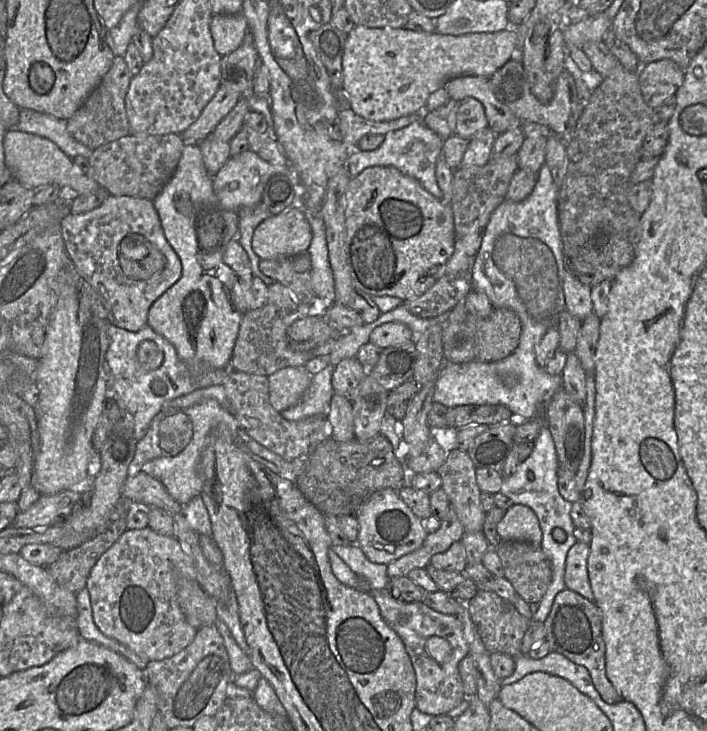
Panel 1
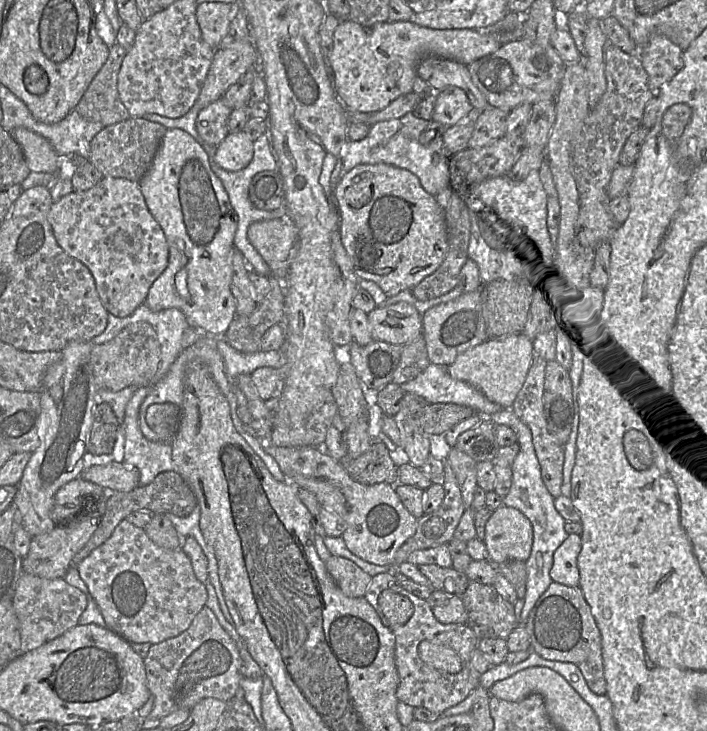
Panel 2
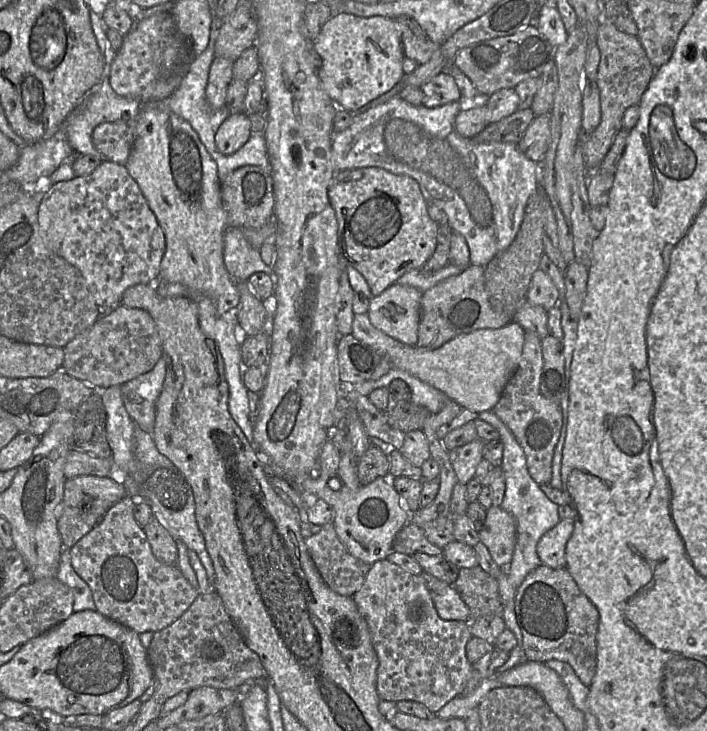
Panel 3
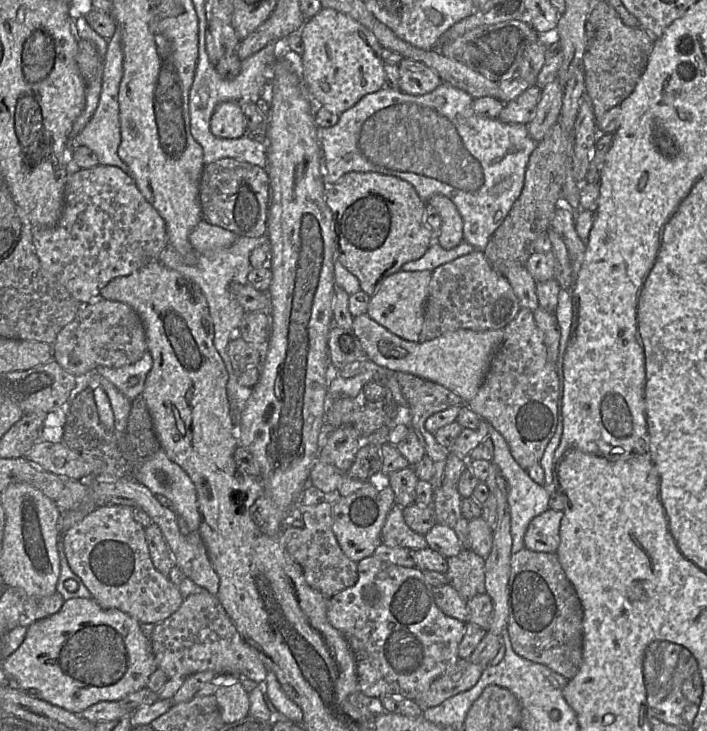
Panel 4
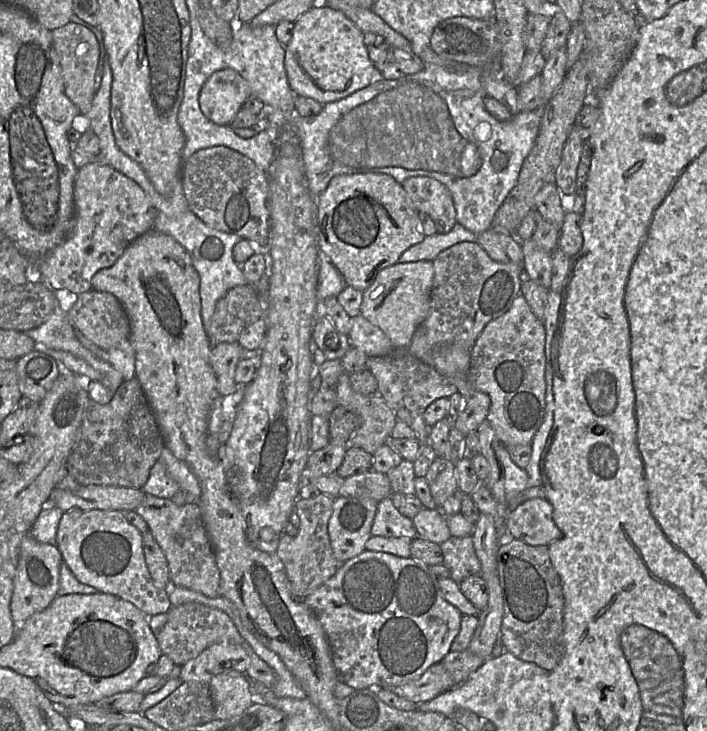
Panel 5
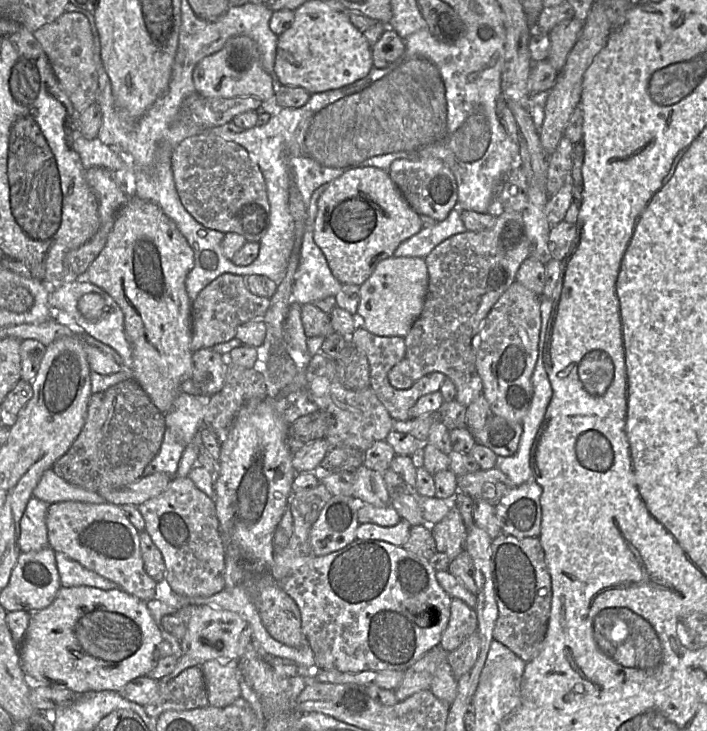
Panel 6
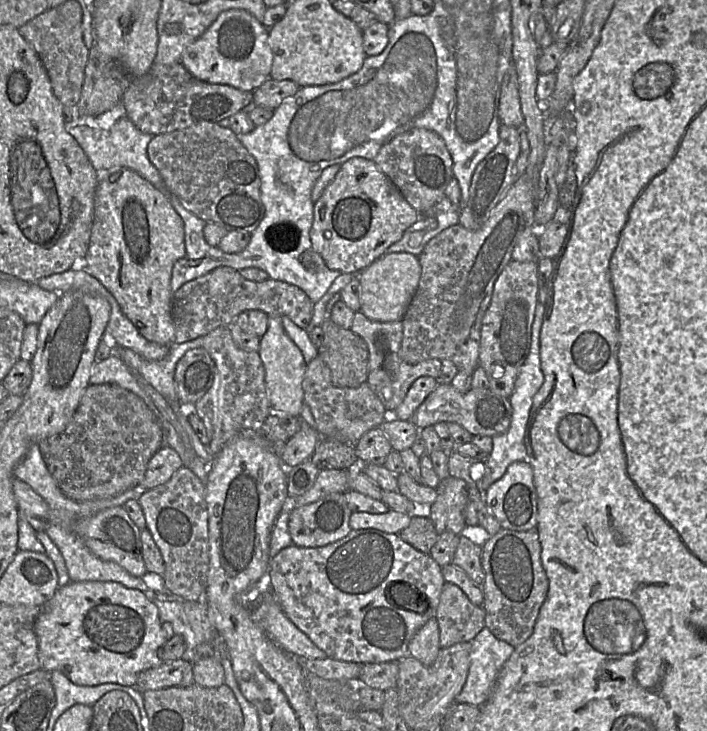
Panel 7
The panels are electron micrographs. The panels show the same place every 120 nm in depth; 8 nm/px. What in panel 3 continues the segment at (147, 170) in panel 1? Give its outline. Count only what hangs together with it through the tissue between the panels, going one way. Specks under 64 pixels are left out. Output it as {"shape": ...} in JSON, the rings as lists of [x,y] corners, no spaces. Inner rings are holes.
{"shape":[[[136,121],[105,122],[92,132],[92,142],[104,160],[126,164],[134,145]]]}

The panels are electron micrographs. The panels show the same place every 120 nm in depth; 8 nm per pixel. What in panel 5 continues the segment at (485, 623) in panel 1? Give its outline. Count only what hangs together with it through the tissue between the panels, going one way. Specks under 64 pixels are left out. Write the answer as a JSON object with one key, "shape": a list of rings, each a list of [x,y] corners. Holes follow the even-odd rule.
{"shape":[[[451,536],[440,545],[443,563],[456,583],[471,575],[481,575],[481,563],[476,555],[472,537]]]}

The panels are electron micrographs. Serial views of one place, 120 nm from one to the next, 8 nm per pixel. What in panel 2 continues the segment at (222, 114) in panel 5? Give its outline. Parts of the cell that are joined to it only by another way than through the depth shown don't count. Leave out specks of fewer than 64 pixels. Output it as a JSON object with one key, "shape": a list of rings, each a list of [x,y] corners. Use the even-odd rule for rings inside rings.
{"shape":[[[244,130],[228,133],[216,149],[215,162],[227,171],[242,170],[253,158],[253,146],[253,141]]]}

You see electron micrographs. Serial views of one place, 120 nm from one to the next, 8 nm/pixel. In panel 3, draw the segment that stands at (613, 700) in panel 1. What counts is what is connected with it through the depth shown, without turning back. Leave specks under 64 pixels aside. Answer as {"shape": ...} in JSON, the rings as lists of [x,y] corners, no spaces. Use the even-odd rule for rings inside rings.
{"shape":[[[540,564],[531,571],[516,590],[515,613],[521,629],[522,648],[526,659],[530,662],[546,662],[559,660],[568,663],[581,682],[589,687],[593,681],[597,667],[597,631],[599,613],[590,600],[580,591],[567,569],[553,569]]]}

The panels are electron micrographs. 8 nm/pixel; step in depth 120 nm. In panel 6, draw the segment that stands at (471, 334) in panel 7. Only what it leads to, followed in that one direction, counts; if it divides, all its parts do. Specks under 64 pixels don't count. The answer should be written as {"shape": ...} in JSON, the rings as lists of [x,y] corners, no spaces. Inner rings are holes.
{"shape":[[[504,209],[493,227],[456,234],[425,258],[429,283],[423,310],[404,337],[406,354],[388,374],[396,389],[407,389],[426,374],[440,372],[456,387],[456,400],[468,407],[483,394],[476,369],[478,335],[494,304],[517,281],[521,264],[530,256],[530,241],[522,213]]]}

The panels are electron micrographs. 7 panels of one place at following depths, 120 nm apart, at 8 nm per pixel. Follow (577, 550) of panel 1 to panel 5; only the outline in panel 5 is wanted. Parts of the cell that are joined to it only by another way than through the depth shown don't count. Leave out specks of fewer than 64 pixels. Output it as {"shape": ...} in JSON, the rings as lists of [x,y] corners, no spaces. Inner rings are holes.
{"shape":[[[537,497],[506,513],[503,533],[533,546],[548,546],[562,536],[553,520],[553,506],[545,498]]]}

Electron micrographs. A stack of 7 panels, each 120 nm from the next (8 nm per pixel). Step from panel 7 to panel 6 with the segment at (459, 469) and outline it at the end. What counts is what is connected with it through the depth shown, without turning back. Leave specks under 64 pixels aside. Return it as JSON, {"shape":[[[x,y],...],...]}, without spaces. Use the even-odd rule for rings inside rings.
{"shape":[[[492,468],[456,476],[459,492],[466,493],[472,499],[483,499],[496,505],[515,485],[501,470]]]}

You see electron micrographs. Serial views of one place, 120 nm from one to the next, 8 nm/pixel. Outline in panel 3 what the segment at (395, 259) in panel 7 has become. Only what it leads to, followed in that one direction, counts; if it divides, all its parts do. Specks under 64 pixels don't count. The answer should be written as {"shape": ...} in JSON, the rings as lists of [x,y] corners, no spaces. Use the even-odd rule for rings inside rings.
{"shape":[[[394,283],[370,299],[367,316],[384,334],[399,342],[415,346],[423,292],[408,285]]]}

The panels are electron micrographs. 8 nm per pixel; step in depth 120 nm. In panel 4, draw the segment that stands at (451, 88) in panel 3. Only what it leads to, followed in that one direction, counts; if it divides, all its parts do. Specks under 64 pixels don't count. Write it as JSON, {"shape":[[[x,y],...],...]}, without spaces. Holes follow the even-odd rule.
{"shape":[[[404,58],[398,64],[399,89],[410,95],[424,95],[435,90],[442,79],[425,64]]]}

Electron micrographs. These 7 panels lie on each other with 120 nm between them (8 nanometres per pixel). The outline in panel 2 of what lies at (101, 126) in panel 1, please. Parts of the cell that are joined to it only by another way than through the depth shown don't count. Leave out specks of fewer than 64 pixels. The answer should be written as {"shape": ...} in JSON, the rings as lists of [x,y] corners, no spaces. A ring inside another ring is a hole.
{"shape":[[[119,43],[109,48],[109,56],[101,70],[94,77],[75,110],[85,119],[100,122],[104,127],[117,124],[130,118],[118,93],[118,74],[127,51]]]}

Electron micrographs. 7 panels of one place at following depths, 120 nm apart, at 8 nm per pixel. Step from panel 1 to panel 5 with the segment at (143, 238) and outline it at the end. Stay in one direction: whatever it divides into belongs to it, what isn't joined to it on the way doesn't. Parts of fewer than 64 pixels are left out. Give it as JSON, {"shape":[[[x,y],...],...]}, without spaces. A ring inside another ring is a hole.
{"shape":[[[102,161],[86,164],[78,170],[74,183],[76,219],[69,237],[39,261],[40,272],[53,291],[77,296],[92,289],[91,280],[101,269],[111,267],[139,236],[154,229],[157,209],[145,191],[131,178]]]}

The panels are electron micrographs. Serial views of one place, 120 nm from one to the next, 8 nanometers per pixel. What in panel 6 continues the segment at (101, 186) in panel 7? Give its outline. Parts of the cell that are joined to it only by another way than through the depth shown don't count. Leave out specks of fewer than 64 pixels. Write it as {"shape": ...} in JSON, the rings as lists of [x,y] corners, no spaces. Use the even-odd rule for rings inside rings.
{"shape":[[[133,195],[128,202],[119,210],[113,229],[109,234],[107,243],[99,256],[92,262],[86,273],[79,276],[77,279],[89,281],[100,287],[111,295],[121,307],[124,314],[125,333],[127,340],[132,348],[133,356],[133,378],[140,387],[149,396],[153,404],[163,413],[166,414],[173,405],[176,397],[182,392],[182,384],[191,379],[193,373],[193,351],[191,350],[192,339],[192,320],[191,306],[192,301],[187,293],[186,278],[189,272],[194,267],[194,252],[190,247],[186,238],[179,231],[176,224],[162,211],[162,209],[153,202],[142,200]]]}

